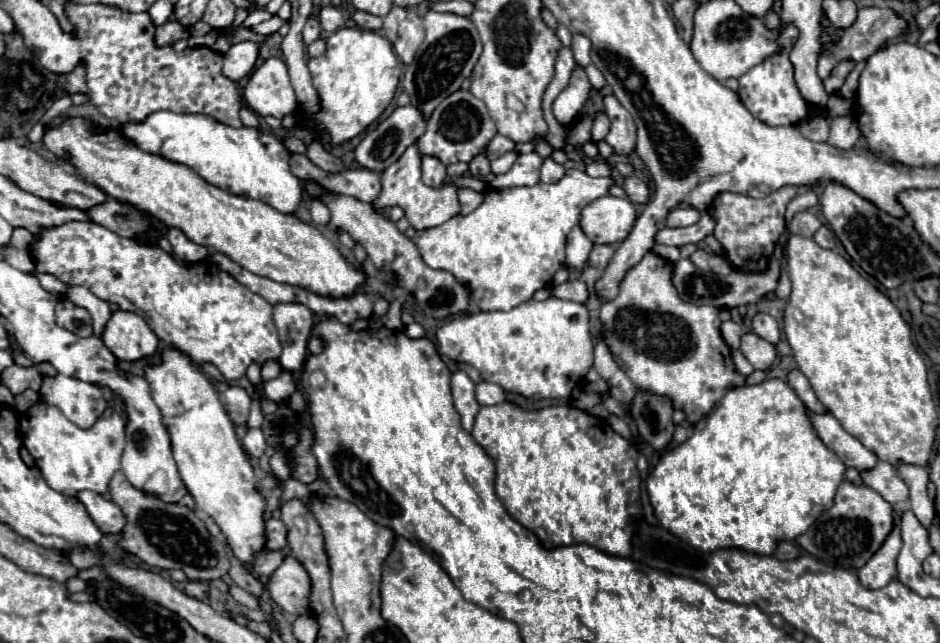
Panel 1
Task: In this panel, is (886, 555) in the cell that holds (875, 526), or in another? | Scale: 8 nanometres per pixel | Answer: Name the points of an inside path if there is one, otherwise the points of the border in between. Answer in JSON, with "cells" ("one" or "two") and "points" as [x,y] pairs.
{"cells":"two","points":[[856,571],[860,570],[872,558],[872,555],[878,551],[886,537],[890,534],[890,531],[893,529],[895,511]]}

